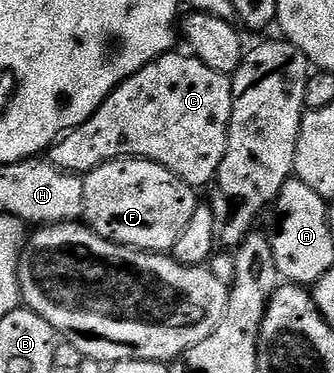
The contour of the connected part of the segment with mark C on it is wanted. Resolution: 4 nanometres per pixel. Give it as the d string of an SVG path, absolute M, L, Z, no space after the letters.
M172 52L163 54L160 58L154 58L149 65L141 68L133 76L129 76L122 84L119 85L113 93L103 101L97 108L97 112L85 124L81 124L76 130L70 130L68 134L64 134L58 143L51 147L49 151L49 161L57 168L62 170L70 170L72 174L80 176L86 175L89 170L96 170L103 162L110 162L112 158L147 158L150 162L161 164L165 168L169 168L169 172L176 174L181 180L185 180L185 184L196 188L202 186L211 186L215 180L215 173L219 170L221 160L227 151L227 133L229 132L229 124L231 123L231 113L233 112L233 96L231 95L231 78L226 74L217 72L213 68L209 68L197 57L190 53Z

